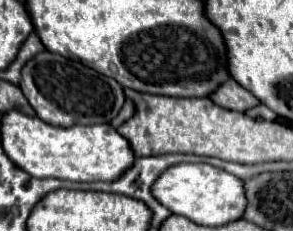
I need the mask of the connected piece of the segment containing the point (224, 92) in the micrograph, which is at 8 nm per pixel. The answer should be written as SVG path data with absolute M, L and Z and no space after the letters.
M229 80L229 84L219 86L219 90L211 94L211 100L221 108L237 110L237 112L247 112L249 108L255 108L261 104L259 100L255 100L255 96L251 96L251 92L247 92L235 80Z

